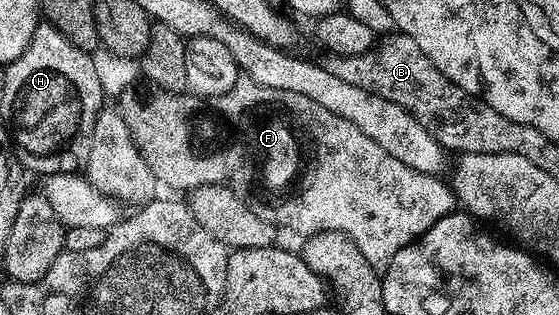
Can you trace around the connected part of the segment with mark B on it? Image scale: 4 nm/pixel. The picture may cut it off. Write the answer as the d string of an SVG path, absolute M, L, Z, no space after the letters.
M391 32L362 54L326 54L321 59L320 65L328 72L332 72L332 76L340 76L340 80L344 80L347 84L356 84L356 88L364 88L384 100L392 100L392 104L400 104L400 108L408 111L413 118L420 119L432 137L447 151L458 154L510 154L510 138L506 138L506 134L482 134L482 126L470 126L470 122L474 122L474 110L478 110L478 114L486 114L489 104L485 102L482 106L478 106L481 98L470 102L472 96L449 82L431 64L428 56L424 56L424 52L416 48L416 40L412 40L412 36Z

